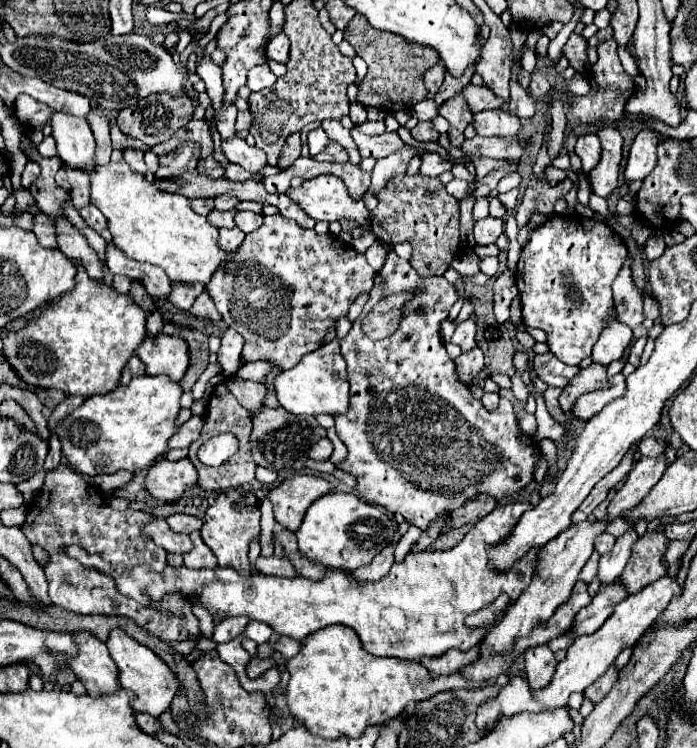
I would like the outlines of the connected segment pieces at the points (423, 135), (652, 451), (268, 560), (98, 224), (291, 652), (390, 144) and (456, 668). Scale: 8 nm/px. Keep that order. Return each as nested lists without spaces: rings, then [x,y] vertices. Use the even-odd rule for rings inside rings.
[[[420,121],[410,133],[414,141],[438,141],[438,131],[432,127],[430,121]]]
[[[644,437],[642,441],[638,441],[638,451],[642,453],[642,455],[652,455],[652,457],[656,457],[656,453],[662,453],[664,451],[664,447],[662,447],[662,443],[658,441],[658,439],[654,439],[654,437]]]
[[[258,557],[256,559],[256,569],[262,575],[276,575],[276,577],[296,577],[296,571],[292,563],[284,557]]]
[[[86,205],[86,207],[80,209],[80,215],[82,215],[84,223],[86,223],[90,229],[98,231],[106,241],[112,241],[112,235],[110,235],[110,231],[106,229],[106,217],[98,211],[98,207]]]
[[[283,636],[275,645],[275,650],[280,652],[285,659],[290,659],[298,654],[302,644],[288,636]]]
[[[356,127],[350,129],[350,135],[360,151],[362,157],[374,157],[374,159],[380,159],[380,157],[388,157],[390,153],[394,153],[396,149],[402,149],[404,147],[404,141],[398,137],[396,131],[386,131],[378,137],[370,137],[370,135],[364,135],[360,133]]]
[[[480,645],[470,647],[468,651],[460,649],[448,649],[448,653],[440,657],[422,657],[422,665],[428,669],[430,677],[440,677],[440,675],[452,675],[460,673],[462,669],[470,667],[474,661],[480,659]]]

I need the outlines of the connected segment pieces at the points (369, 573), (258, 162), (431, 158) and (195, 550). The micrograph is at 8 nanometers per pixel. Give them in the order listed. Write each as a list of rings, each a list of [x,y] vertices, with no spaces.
[[[388,545],[370,565],[366,565],[364,569],[356,569],[356,573],[352,575],[358,581],[378,581],[390,571],[392,563],[394,563],[394,545]]]
[[[234,135],[228,141],[222,141],[220,147],[222,147],[222,153],[226,155],[226,159],[230,163],[236,163],[250,173],[256,173],[256,169],[262,169],[266,165],[264,153],[260,153],[260,149],[256,149],[256,147],[250,147],[238,135]]]
[[[424,153],[424,155],[422,155],[420,173],[422,173],[422,175],[428,175],[428,177],[438,177],[440,173],[450,171],[452,165],[454,165],[454,161],[448,159],[448,157],[444,157],[444,155],[438,155],[438,153]]]
[[[192,531],[190,533],[194,547],[184,553],[184,565],[192,567],[192,569],[202,569],[202,567],[216,567],[216,557],[214,553],[206,547],[206,543],[200,537],[200,531]]]

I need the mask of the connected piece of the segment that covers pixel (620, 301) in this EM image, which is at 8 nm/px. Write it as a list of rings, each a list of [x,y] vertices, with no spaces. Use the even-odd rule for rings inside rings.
[[[632,259],[624,263],[622,271],[618,273],[612,289],[614,289],[614,303],[618,311],[618,321],[628,325],[634,333],[634,339],[646,337],[648,329],[644,329],[644,315],[642,315],[642,293],[640,289],[634,287],[632,283],[632,273],[630,273],[630,263]]]

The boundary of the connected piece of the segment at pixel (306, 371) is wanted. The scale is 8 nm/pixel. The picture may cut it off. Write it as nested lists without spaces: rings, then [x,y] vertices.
[[[340,317],[336,321],[336,339],[314,353],[308,353],[300,359],[300,363],[292,369],[280,371],[274,379],[274,391],[280,407],[294,415],[318,415],[318,413],[344,413],[348,411],[348,379],[346,379],[346,365],[340,357],[338,339],[350,331],[350,319]]]

